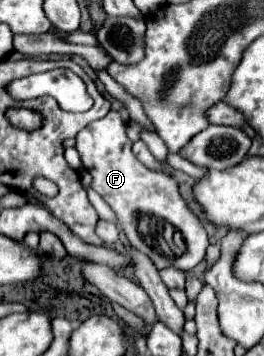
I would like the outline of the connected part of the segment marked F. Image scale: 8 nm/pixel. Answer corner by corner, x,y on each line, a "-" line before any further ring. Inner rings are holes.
109,111
107,117
93,121
77,133
75,149
81,155
83,167
93,177
91,189
113,209
129,243
145,253
157,269
177,267
181,271
191,271
205,257
209,245
207,231
199,217
181,199
177,181
165,173
147,169
137,161
131,145
133,143
125,133
125,121
117,111
-
149,217
153,219
149,221

